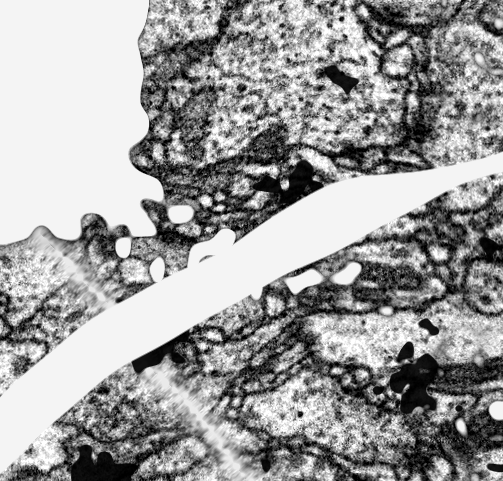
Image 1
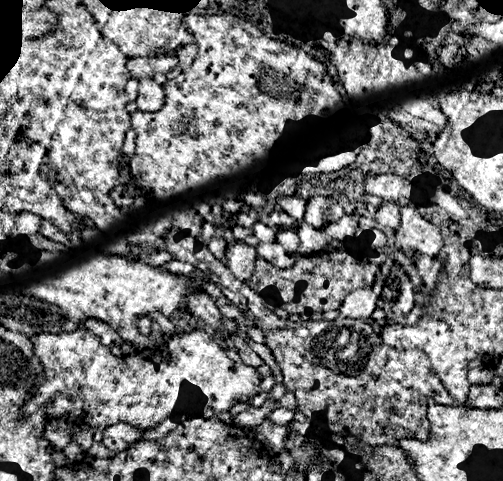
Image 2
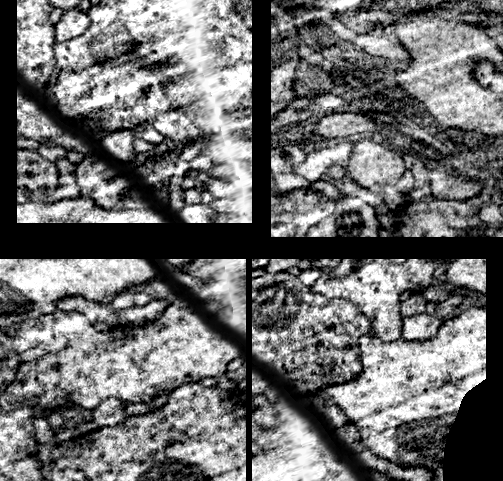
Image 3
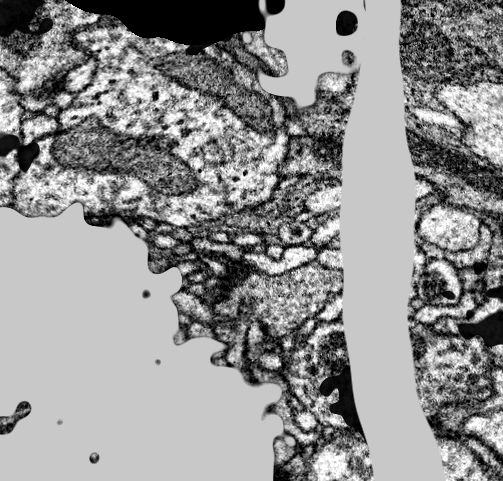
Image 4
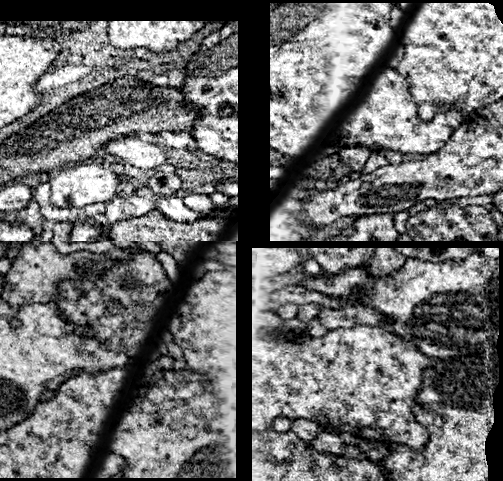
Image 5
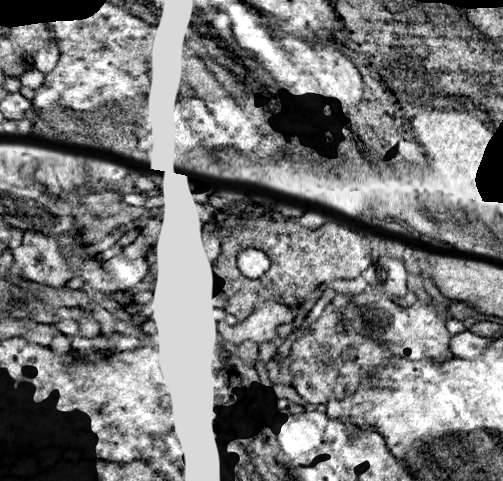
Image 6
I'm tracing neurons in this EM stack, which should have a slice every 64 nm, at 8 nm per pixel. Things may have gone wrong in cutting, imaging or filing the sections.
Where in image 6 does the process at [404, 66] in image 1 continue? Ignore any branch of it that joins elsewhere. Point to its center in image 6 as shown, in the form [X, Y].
[15, 107]

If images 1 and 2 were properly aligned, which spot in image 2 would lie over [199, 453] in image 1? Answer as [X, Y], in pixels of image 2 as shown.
[288, 454]

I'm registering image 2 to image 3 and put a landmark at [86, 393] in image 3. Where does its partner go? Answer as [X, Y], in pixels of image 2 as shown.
[96, 416]

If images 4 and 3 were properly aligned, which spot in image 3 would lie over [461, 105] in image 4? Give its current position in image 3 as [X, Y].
[424, 44]

